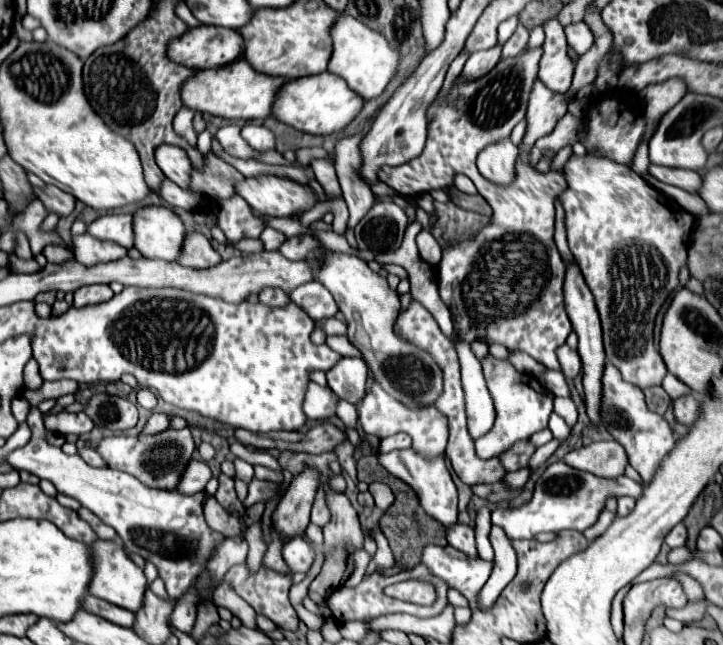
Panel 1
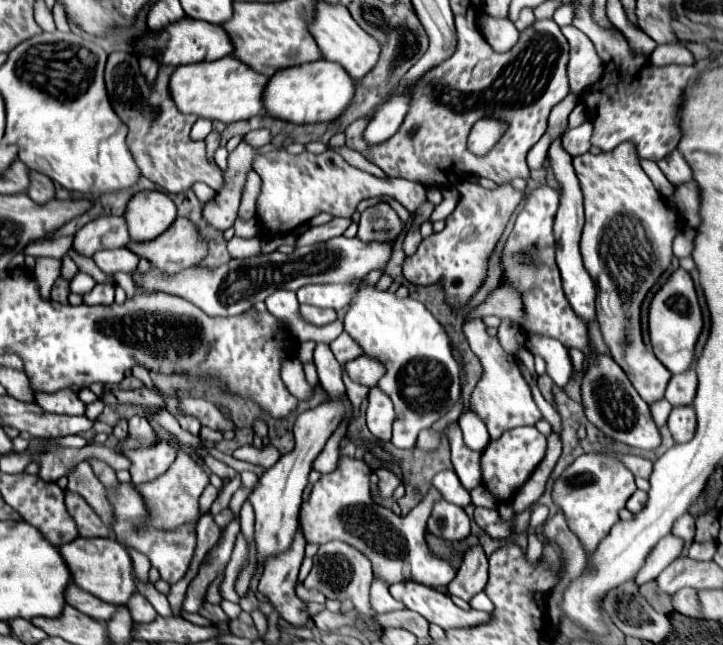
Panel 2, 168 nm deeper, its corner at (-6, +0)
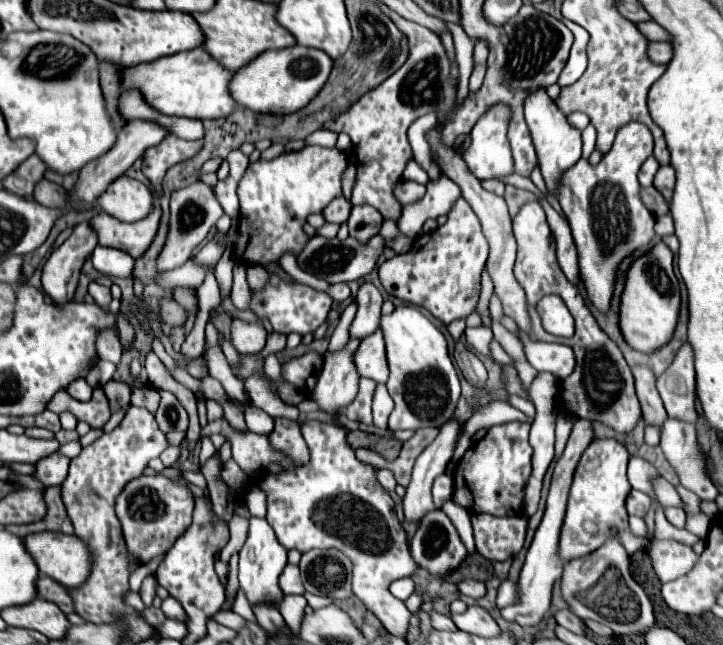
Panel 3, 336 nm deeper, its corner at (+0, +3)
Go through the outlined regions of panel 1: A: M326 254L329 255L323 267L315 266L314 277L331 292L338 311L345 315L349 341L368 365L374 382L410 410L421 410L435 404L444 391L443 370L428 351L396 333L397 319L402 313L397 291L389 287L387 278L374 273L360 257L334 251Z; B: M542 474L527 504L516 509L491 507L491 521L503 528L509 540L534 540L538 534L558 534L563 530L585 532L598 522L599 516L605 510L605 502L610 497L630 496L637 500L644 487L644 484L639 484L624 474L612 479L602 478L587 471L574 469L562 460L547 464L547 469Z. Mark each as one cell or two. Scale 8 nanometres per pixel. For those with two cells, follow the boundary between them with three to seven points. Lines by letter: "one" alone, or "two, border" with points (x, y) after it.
A: one
B: one

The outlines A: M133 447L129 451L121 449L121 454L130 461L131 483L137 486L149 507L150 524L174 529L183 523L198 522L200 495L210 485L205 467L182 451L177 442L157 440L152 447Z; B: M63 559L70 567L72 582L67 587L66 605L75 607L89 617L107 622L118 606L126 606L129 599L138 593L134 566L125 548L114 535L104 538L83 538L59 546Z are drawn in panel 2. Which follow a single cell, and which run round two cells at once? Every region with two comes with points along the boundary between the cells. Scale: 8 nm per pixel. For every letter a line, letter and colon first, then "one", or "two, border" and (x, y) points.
A: two, border (170, 442), (177, 451), (174, 460), (156, 478), (142, 482), (137, 486)
B: two, border (71, 582), (74, 582), (102, 600), (117, 606)

